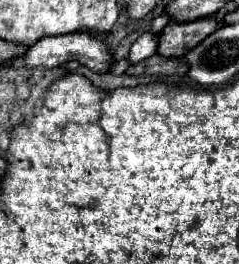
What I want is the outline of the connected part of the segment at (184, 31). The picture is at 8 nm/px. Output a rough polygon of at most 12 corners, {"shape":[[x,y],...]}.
{"shape":[[213,18],[167,24],[159,56],[185,56],[219,24]]}

